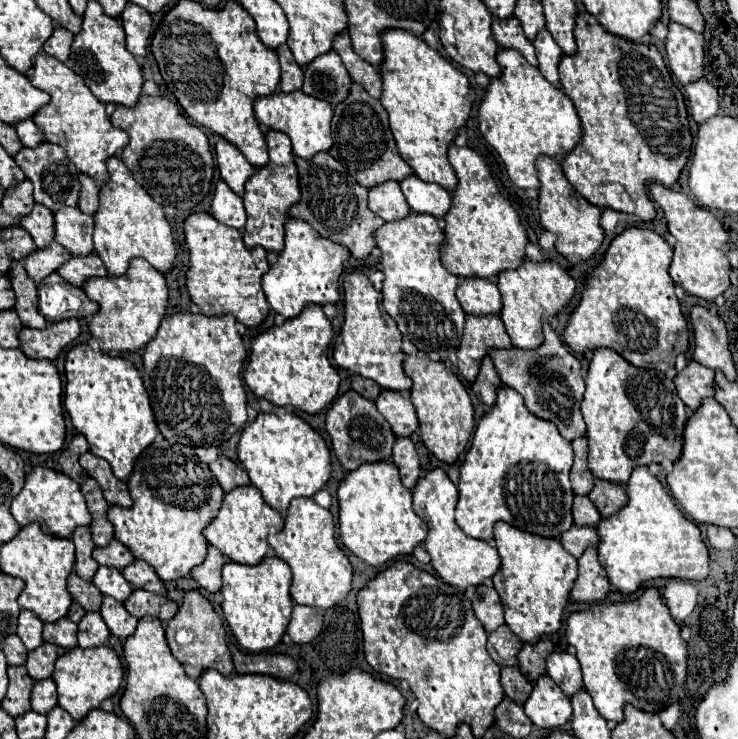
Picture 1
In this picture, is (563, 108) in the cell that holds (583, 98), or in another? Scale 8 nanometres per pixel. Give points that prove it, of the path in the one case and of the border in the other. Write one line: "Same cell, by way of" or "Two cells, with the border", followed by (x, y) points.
Two cells, with the border (562, 89), (566, 96), (574, 103), (583, 128), (581, 142), (574, 148), (573, 152), (566, 154), (563, 158)

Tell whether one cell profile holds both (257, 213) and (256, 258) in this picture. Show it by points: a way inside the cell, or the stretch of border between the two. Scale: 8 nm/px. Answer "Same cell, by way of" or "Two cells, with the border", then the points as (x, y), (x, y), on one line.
Two cells, with the border (243, 232), (244, 244), (249, 249), (261, 246), (262, 248), (264, 248), (264, 250), (267, 250), (267, 252)

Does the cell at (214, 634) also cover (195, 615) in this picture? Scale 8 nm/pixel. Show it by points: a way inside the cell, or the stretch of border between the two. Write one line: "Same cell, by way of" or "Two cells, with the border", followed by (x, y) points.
Same cell, by way of (200, 631)

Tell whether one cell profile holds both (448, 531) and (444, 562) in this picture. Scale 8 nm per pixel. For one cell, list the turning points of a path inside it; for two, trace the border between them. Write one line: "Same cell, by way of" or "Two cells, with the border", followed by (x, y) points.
Same cell, by way of (456, 548)

